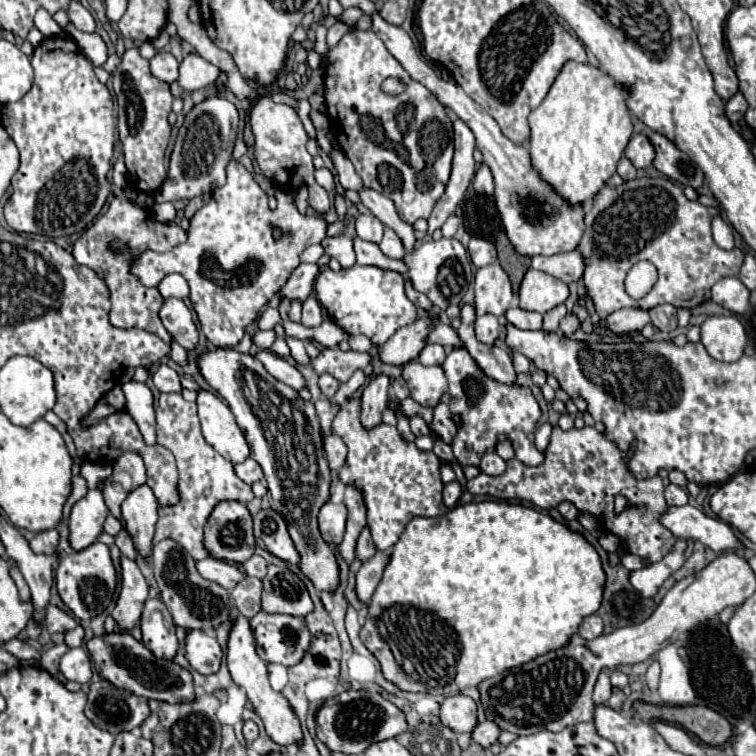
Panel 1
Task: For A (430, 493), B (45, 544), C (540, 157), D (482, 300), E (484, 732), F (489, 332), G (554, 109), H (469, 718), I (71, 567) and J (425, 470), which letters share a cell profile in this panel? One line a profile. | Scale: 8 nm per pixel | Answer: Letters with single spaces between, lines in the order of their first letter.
A J
B
C G
D
E
F
H
I

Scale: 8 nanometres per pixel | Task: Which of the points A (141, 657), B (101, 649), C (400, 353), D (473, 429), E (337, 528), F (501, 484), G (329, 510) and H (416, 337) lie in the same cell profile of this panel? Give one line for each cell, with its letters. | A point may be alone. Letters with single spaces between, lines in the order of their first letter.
A B
C H
D
E G
F

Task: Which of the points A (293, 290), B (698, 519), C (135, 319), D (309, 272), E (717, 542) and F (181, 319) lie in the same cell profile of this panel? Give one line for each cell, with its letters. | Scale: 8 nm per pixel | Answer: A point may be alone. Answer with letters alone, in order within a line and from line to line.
A D
B E
C
F

